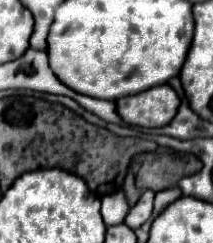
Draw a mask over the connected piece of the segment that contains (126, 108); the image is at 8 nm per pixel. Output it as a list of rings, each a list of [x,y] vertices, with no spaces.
[[[161,84],[135,96],[119,98],[115,104],[123,122],[131,126],[157,128],[173,120],[179,108],[179,96],[169,84]]]

